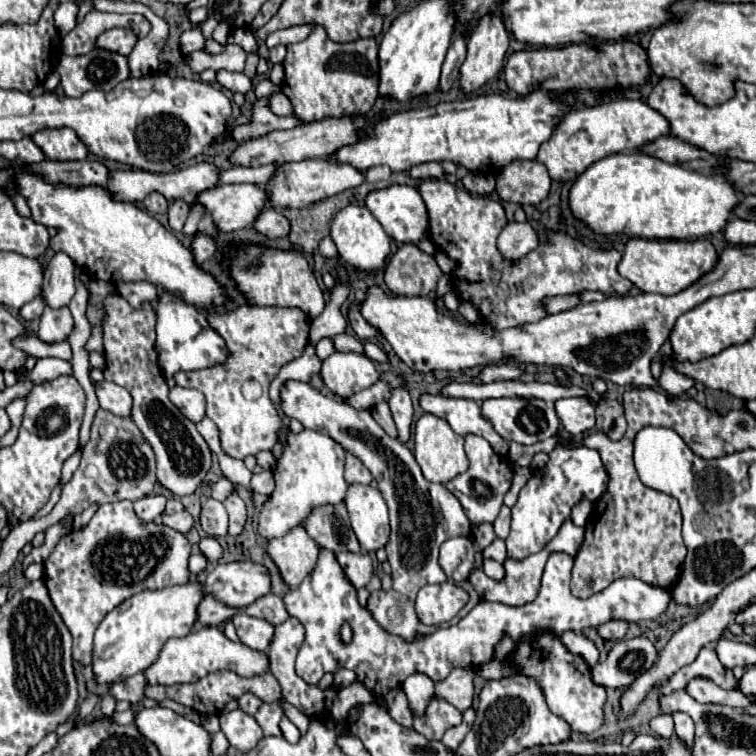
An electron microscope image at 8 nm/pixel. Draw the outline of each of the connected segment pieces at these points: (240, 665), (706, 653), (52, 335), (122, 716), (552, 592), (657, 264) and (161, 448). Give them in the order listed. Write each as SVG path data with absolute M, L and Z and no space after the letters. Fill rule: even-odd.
M205 626L201 630L191 632L189 636L171 638L163 646L159 658L145 670L145 676L149 684L183 684L197 682L199 678L205 678L209 672L219 670L231 670L243 678L249 678L253 674L265 674L269 670L269 658L265 652L257 652L241 642L229 640L219 628Z
M705 646L705 648L699 652L699 656L695 658L695 662L693 662L693 664L687 664L687 666L681 668L677 674L673 674L673 676L667 680L667 684L663 684L663 686L659 688L659 692L671 692L671 690L677 690L677 688L685 688L685 684L687 684L689 680L699 678L699 676L713 680L719 688L725 688L725 690L737 690L737 688L739 688L739 682L735 680L733 672L727 670L727 668L719 662L719 658L717 658L713 646Z
M45 308L39 322L39 332L37 332L37 338L41 342L45 344L65 342L71 332L73 332L73 316L69 308L59 308L59 310Z
M127 710L127 712L113 712L111 716L101 716L99 720L113 720L115 724L131 724L135 720L135 712Z
M321 550L315 570L303 580L297 590L287 592L285 608L297 618L305 628L305 640L297 654L295 670L307 684L317 684L325 672L337 672L339 668L349 668L357 674L357 680L373 694L385 696L391 688L399 688L403 680L415 672L427 674L433 682L439 682L449 676L453 668L475 668L493 658L495 644L507 634L519 644L525 638L531 638L537 630L551 630L561 636L565 630L583 632L585 628L597 628L609 620L641 622L653 620L667 610L671 596L653 584L645 584L637 578L619 578L603 592L589 596L587 600L575 598L569 590L571 582L573 556L565 552L553 552L549 556L541 590L537 598L523 606L507 606L497 602L481 600L465 618L455 626L441 628L429 636L417 636L413 642L405 642L399 636L385 632L357 602L355 588L345 578L341 566L335 560L333 552ZM343 624L349 624L353 638L345 644L339 638Z
M631 238L625 244L623 258L619 262L619 274L631 280L641 292L651 294L677 294L689 284L697 282L703 274L711 272L717 264L717 252L709 240L645 240Z
M109 294L105 298L107 318L103 322L105 344L105 380L111 380L129 390L133 396L133 422L143 432L157 456L157 482L175 496L193 494L205 474L211 470L213 454L197 432L195 424L187 420L171 402L169 388L157 366L155 354L155 310L151 304L133 308L125 298Z

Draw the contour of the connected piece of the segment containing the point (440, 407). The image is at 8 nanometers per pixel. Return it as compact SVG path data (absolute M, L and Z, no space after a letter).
M421 394L419 396L419 406L423 408L423 412L447 420L447 424L459 436L467 436L467 434L483 436L501 458L507 456L509 442L503 440L493 430L493 426L481 416L479 404L475 400L447 398L447 396L441 396L441 394Z

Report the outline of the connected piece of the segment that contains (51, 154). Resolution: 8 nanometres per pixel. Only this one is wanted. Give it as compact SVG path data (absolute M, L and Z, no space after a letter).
M45 128L31 136L49 160L85 160L87 148L71 128Z

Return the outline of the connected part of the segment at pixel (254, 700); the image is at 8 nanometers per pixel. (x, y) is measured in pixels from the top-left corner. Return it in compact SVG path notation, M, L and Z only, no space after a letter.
M245 694L245 696L241 696L237 700L237 704L239 704L239 710L243 710L245 714L253 716L257 712L257 708L261 706L261 700L257 696L253 696L253 694Z

